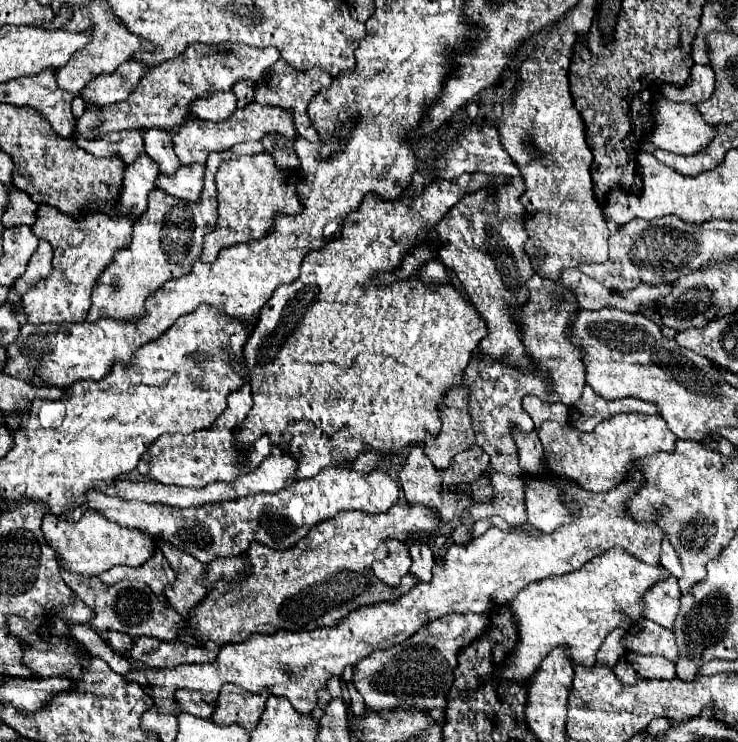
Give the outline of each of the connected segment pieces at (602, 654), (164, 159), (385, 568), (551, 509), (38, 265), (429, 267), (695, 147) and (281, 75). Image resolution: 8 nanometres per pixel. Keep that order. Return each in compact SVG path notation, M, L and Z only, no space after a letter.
M616 631L616 633L612 633L612 635L606 637L604 645L602 645L600 651L598 651L598 661L596 661L596 665L606 665L606 667L610 667L610 669L616 665L618 657L622 657L622 655L626 653L624 645L620 645L622 635L624 635L624 633Z
M142 129L146 153L160 165L160 173L166 177L174 177L180 167L180 159L176 157L174 149L170 149L170 133L160 129Z
M388 539L388 557L384 561L380 561L380 567L374 567L374 575L390 585L390 587L396 587L400 585L400 579L410 573L410 567L412 567L412 557L408 553L408 547L406 543L400 543L396 539Z
M530 479L526 485L528 523L544 533L570 521L568 509L562 505L560 489L546 479Z
M40 239L40 245L38 245L36 253L32 255L24 275L12 285L12 289L16 289L18 295L24 295L28 289L32 289L32 285L36 285L44 277L48 277L50 271L52 271L52 245L48 245L48 241L44 241L44 239Z
M428 261L426 265L422 265L420 275L424 275L424 279L434 279L434 281L448 281L448 273L444 269L442 263L438 261Z
M658 97L654 107L656 107L654 109L656 125L654 125L652 133L648 135L648 141L654 147L670 151L670 153L680 153L680 155L696 155L712 143L712 139L716 135L716 127L704 121L704 117L698 113L696 105L680 105L666 97Z
M276 61L264 75L262 79L256 83L256 95L254 99L260 105L278 105L282 109L292 109L294 111L294 125L298 135L310 139L313 143L320 142L320 135L312 127L310 118L308 117L308 103L312 101L312 97L322 89L328 87L332 83L332 77L328 77L328 73L320 73L320 69L310 69L308 73L300 73L288 65L284 65L284 61Z

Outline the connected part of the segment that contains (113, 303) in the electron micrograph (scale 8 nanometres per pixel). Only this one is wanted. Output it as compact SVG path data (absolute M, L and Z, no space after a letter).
M240 143L228 151L210 153L206 161L206 175L204 175L204 191L198 203L180 201L164 193L162 189L152 189L148 195L148 209L140 219L134 223L132 243L128 249L116 253L112 265L100 275L92 291L92 307L88 311L88 319L120 319L120 321L138 321L144 317L144 303L152 297L166 281L178 279L190 273L192 265L202 255L202 239L210 233L216 225L216 181L214 175L222 161L234 159L240 155L254 155L262 153L262 143Z

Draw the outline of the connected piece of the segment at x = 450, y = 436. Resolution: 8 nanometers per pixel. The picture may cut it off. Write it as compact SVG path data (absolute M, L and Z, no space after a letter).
M464 385L448 391L440 407L442 429L438 435L428 435L428 441L424 441L424 453L438 469L448 467L456 453L472 447L476 441L468 413L468 395L470 391Z

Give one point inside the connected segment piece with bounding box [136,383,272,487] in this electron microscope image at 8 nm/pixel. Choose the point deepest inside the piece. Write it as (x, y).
(211, 454)

